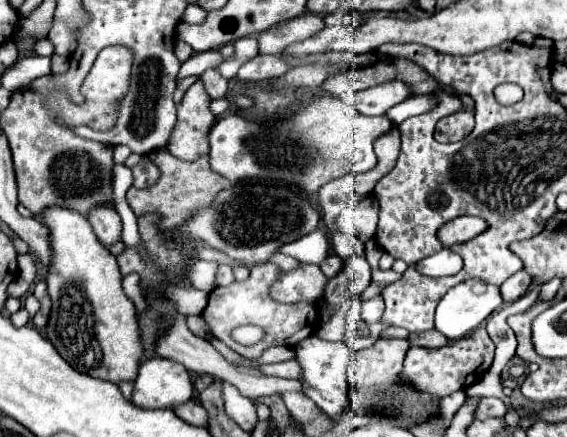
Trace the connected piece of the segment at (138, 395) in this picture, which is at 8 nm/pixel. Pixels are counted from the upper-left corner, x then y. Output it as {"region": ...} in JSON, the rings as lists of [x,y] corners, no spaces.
{"region":[[[149,358],[139,366],[131,402],[137,408],[173,410],[175,406],[193,398],[193,384],[189,372],[167,358]]]}

